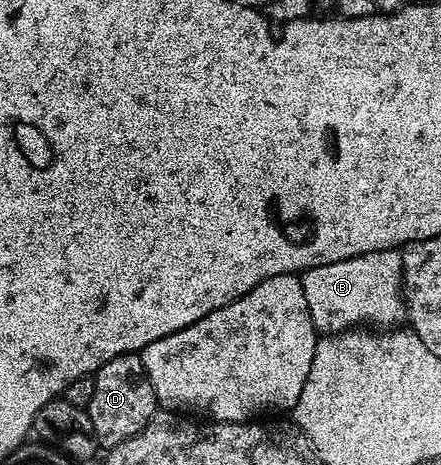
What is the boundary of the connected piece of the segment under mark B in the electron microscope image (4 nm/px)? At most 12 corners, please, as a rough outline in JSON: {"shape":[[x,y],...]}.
{"shape":[[382,250],[301,274],[320,335],[391,328],[403,256]]}

